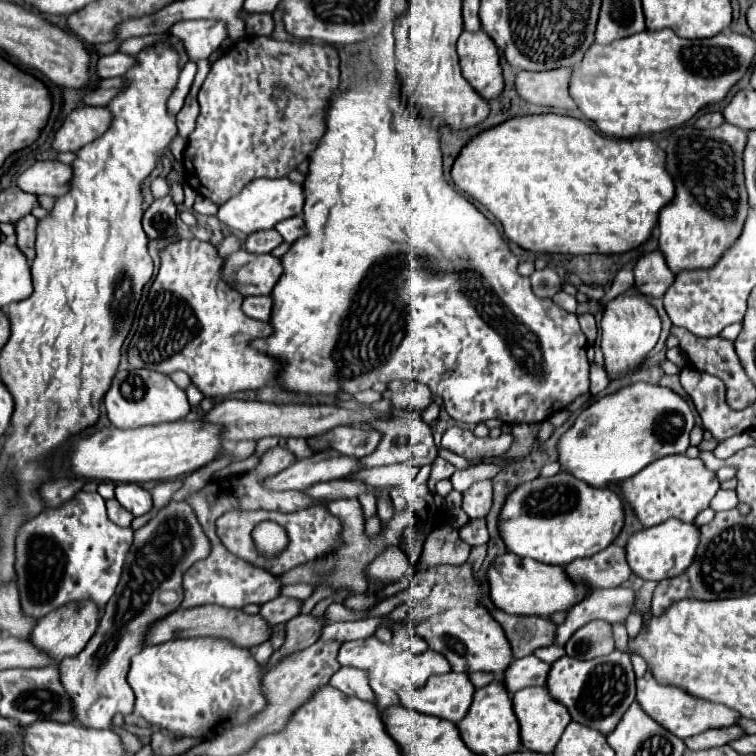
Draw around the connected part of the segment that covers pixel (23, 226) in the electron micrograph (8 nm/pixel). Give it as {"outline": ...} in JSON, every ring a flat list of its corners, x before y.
{"outline":[[33,214,25,216,25,220,19,220,15,224,15,230,17,230,17,246,27,256,29,262,35,258,35,228,37,228,37,218]]}

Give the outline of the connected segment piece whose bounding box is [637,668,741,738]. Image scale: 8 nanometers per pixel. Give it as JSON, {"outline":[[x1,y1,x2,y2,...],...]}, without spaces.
{"outline":[[647,668,645,676,637,680,637,700,641,704,641,708,653,718,657,720,665,730,669,730,671,734,679,736,679,738,689,738,713,728,727,728,737,724,737,720,741,718,739,712,725,708,723,704,715,704,709,700,701,700,695,696,689,696,689,692,685,692,683,688,677,686,669,686,669,684,659,684,651,672,651,668]]}

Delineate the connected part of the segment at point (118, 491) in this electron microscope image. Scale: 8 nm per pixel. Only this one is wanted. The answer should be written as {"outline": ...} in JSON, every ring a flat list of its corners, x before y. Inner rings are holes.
{"outline":[[117,484,115,488,115,498,119,500,119,504,129,510,133,516,143,516,151,510,153,506,153,498,151,494,141,488,139,484]]}

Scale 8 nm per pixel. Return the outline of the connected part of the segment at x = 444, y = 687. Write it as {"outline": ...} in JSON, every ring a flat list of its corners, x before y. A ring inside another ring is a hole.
{"outline":[[441,674,431,676,425,686,399,692,403,704,415,708,417,712,437,716,443,720,457,722,467,714,467,708,473,700,473,684,469,682,467,674]]}

